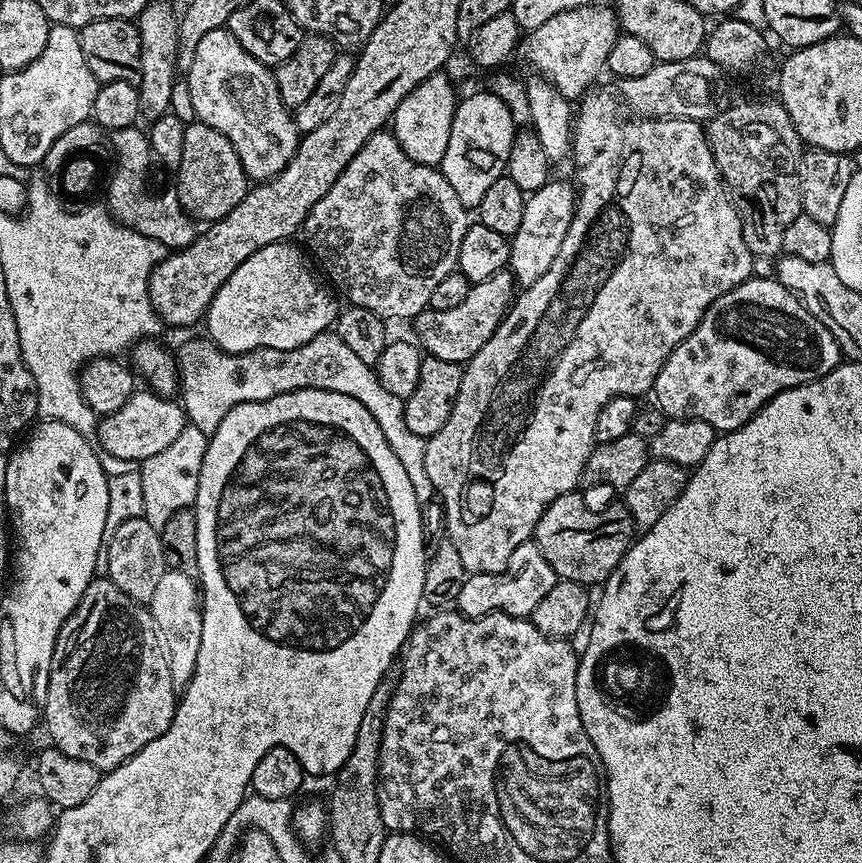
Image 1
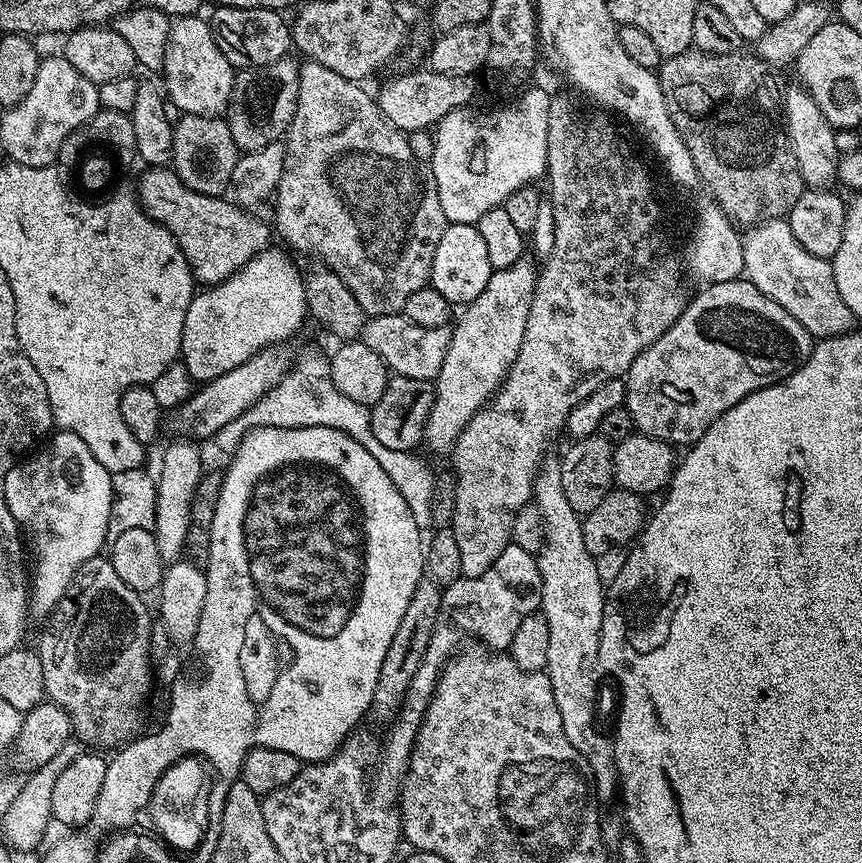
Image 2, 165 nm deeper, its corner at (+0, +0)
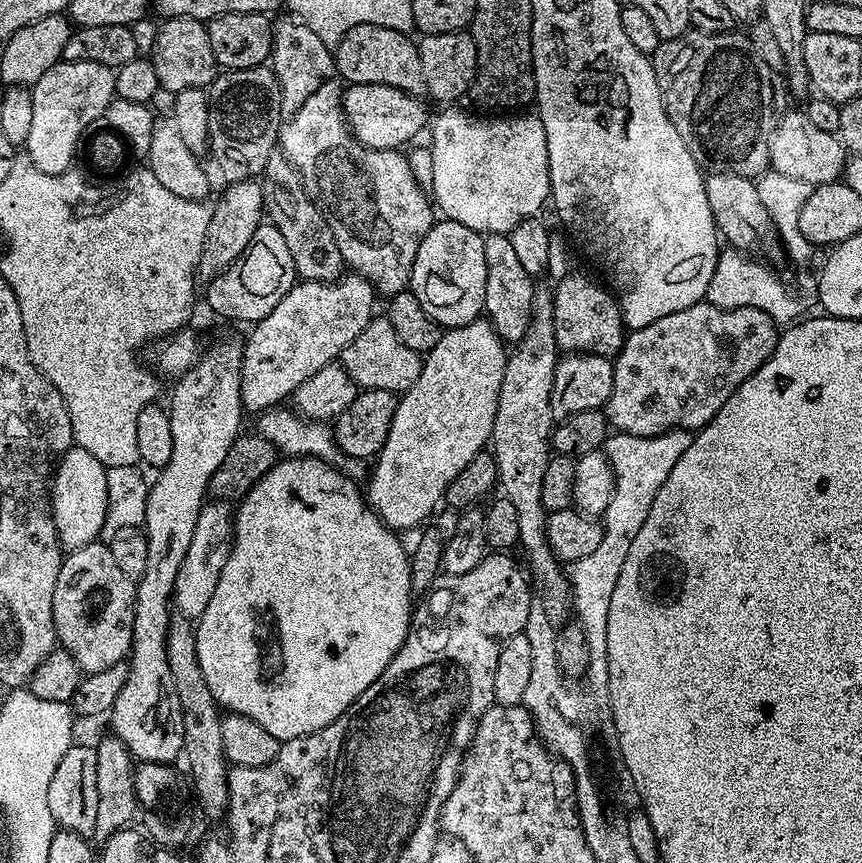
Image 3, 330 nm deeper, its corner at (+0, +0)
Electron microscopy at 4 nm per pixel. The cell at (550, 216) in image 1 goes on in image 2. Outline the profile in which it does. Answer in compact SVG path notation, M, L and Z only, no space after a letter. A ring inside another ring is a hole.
M528 258L493 271L490 282L486 282L486 290L461 311L464 313L460 321L458 316L451 325L452 337L446 350L446 362L442 362L442 370L435 378L436 397L424 424L423 443L426 448L428 444L430 451L451 453L470 418L474 418L474 414L478 414L478 410L500 389L522 346L522 334L526 334L526 318L530 314L537 275L537 265L532 265Z

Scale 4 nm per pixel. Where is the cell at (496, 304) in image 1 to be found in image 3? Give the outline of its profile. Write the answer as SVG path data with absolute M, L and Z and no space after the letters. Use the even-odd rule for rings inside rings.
M380 314L369 322L358 338L354 338L354 342L350 342L350 346L346 346L346 350L340 352L338 363L356 383L357 389L390 390L394 394L403 394L410 386L414 386L420 373L422 356L410 350L410 346L402 346L387 315Z

